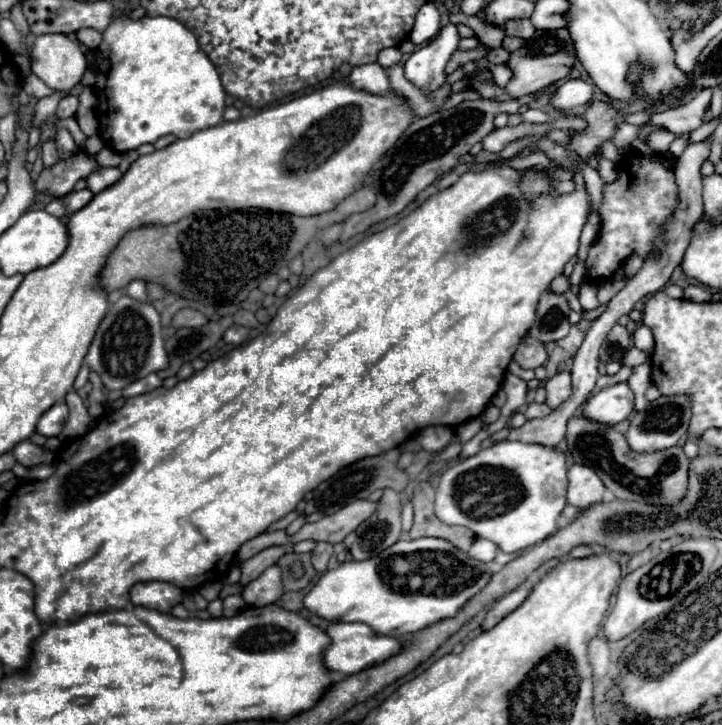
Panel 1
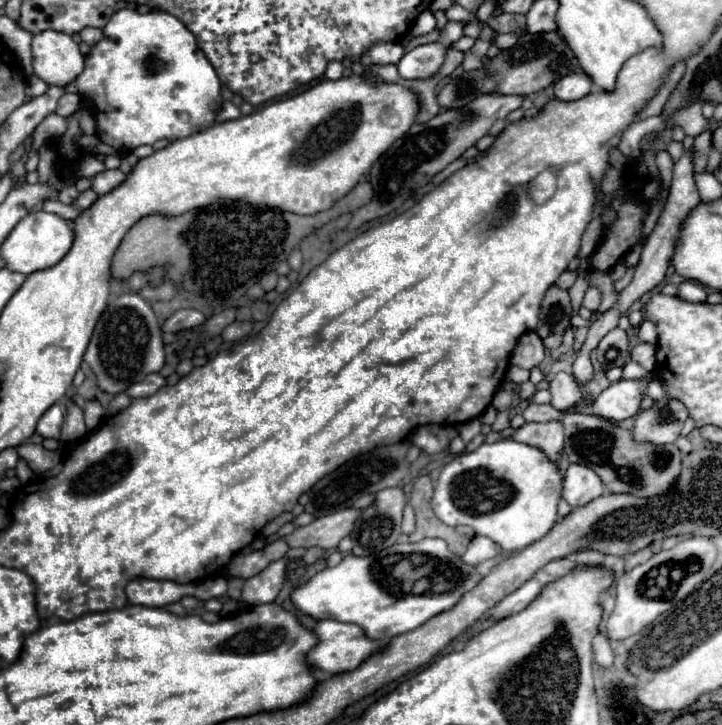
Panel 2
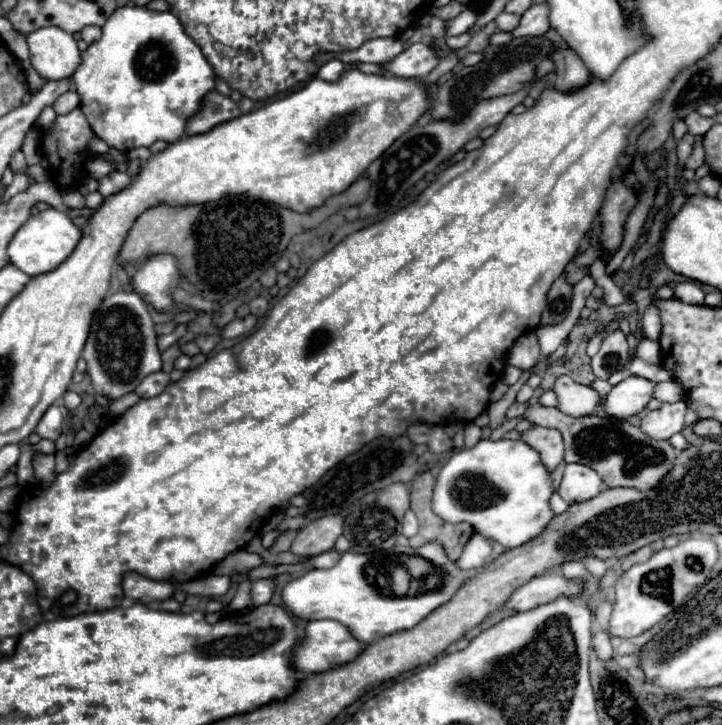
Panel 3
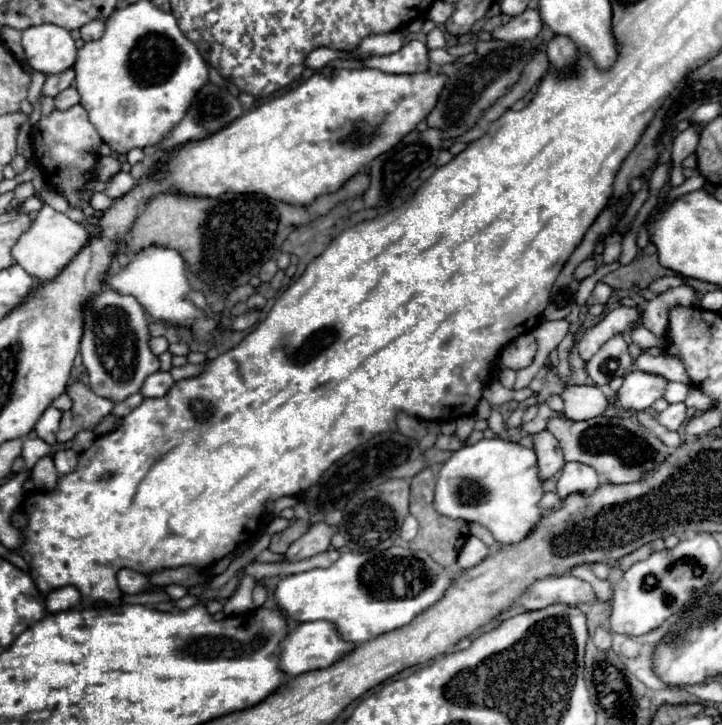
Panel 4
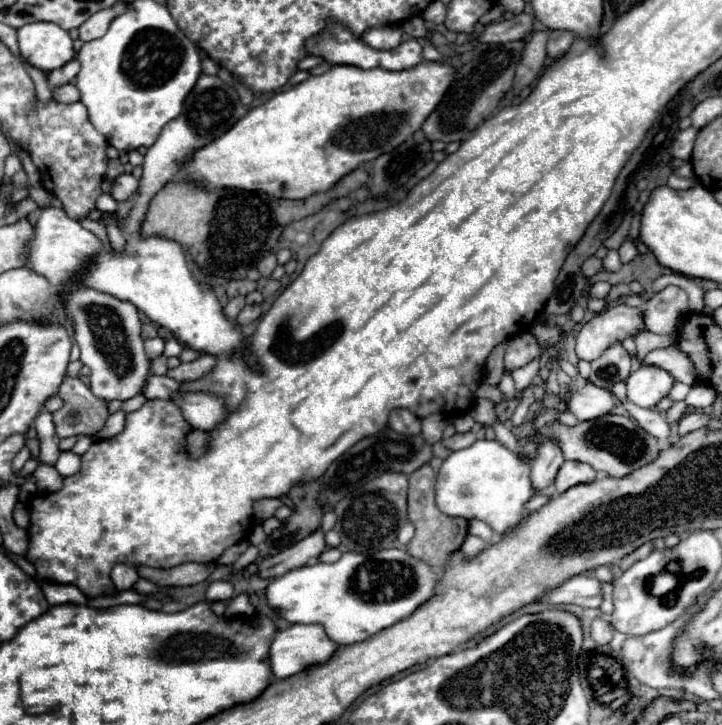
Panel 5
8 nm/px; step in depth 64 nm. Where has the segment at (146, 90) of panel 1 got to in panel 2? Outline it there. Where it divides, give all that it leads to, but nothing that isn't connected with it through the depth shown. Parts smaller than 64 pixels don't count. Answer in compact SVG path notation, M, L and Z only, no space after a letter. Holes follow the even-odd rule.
M128 8L118 10L112 16L112 20L106 24L102 40L96 46L92 46L92 50L88 52L88 56L86 56L86 68L76 78L76 86L78 86L78 92L82 96L86 96L86 98L92 100L90 110L92 110L92 116L96 120L96 134L98 134L98 138L104 144L110 144L114 150L120 150L120 148L134 150L134 148L138 148L142 144L154 144L156 140L162 140L162 138L166 138L166 140L186 138L186 136L190 136L194 132L200 132L200 130L212 126L216 122L216 120L212 120L212 116L216 116L216 108L220 108L220 104L222 104L222 94L220 94L222 84L220 84L220 80L216 76L216 70L212 68L212 64L208 62L208 58L204 56L204 52L198 48L196 38L192 36L192 32L188 32L188 28L180 20L176 20L176 16L166 14L166 12L146 12L146 14L140 14L140 12L128 10Z

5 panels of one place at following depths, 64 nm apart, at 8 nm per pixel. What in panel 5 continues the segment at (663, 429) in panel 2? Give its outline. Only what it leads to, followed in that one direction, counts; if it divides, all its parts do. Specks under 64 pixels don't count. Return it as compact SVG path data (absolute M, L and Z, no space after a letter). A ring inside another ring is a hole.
M676 402L670 410L666 410L666 422L670 424L670 426L674 426L674 424L678 424L680 422L680 418L686 414L686 404L684 402Z

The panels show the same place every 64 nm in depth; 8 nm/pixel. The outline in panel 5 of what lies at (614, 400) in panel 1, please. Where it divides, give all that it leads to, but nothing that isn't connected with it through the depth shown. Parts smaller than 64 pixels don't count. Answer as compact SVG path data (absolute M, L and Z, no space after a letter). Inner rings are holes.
M640 366L626 380L628 400L640 408L654 408L656 402L662 400L670 392L674 382L676 380L660 368Z

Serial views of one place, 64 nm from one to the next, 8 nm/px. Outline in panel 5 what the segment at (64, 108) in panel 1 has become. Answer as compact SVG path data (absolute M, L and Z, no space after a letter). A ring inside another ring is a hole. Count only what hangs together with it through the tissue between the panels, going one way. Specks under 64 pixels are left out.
M64 84L64 86L56 88L52 94L54 94L54 100L60 104L72 104L72 102L80 100L80 92L74 84Z

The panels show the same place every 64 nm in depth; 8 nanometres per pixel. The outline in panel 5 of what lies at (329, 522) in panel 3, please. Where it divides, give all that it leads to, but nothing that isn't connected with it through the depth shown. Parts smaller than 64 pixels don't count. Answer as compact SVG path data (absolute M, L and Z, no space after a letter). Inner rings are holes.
M316 530L310 536L306 536L304 540L292 544L292 548L286 548L284 552L264 558L262 562L258 562L260 568L260 576L262 578L270 578L270 576L282 576L294 568L306 566L310 560L314 560L316 556L320 556L326 548L326 540L324 540L324 532Z

